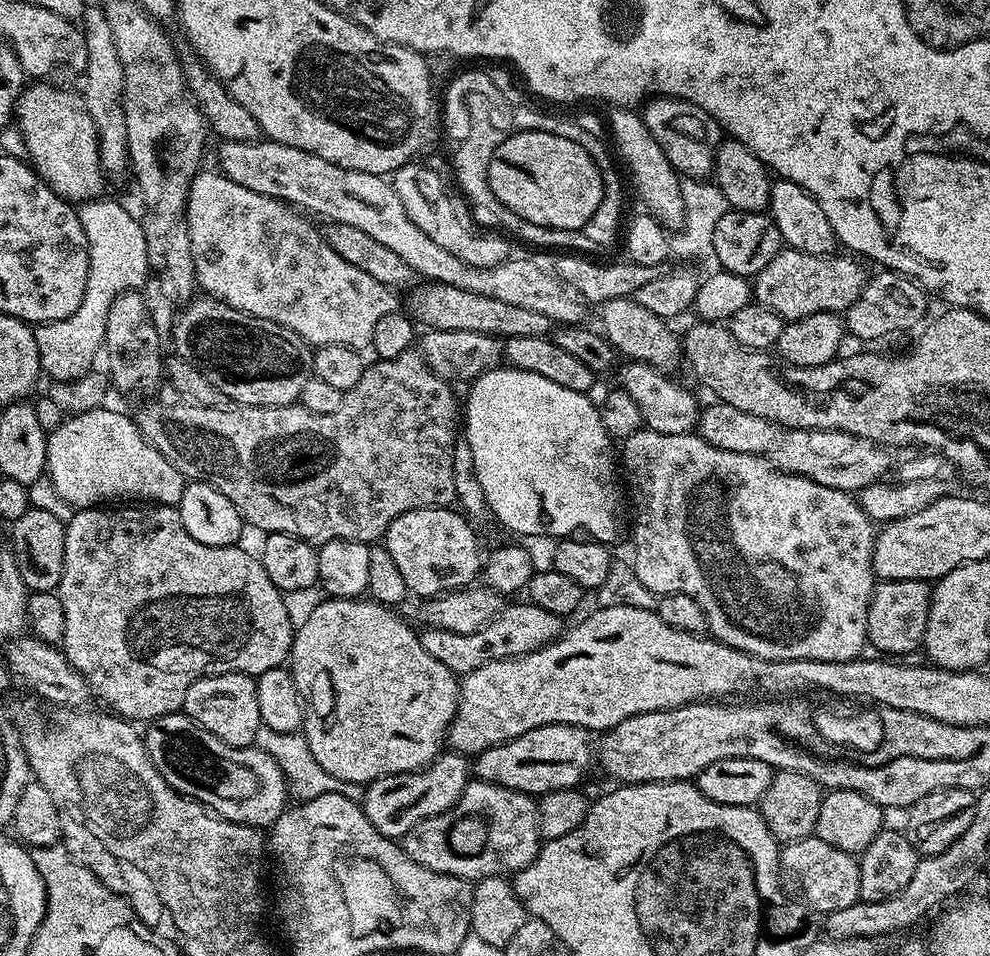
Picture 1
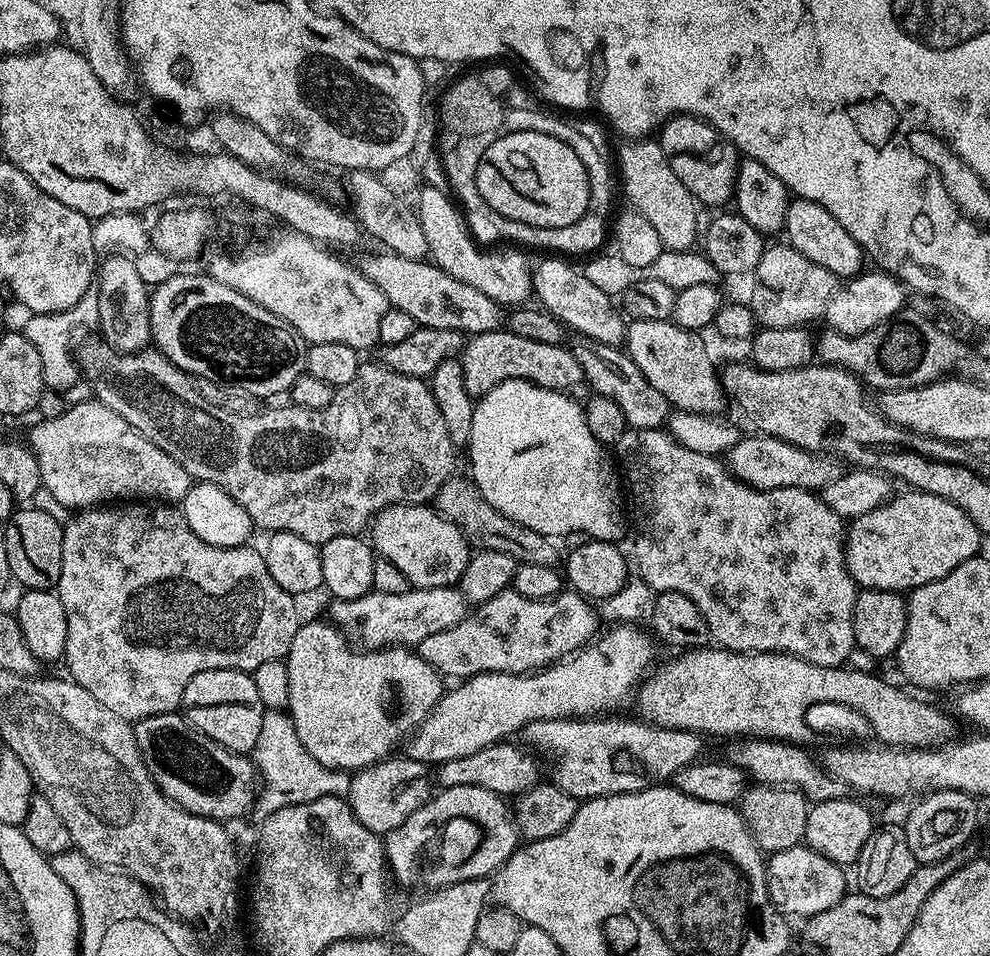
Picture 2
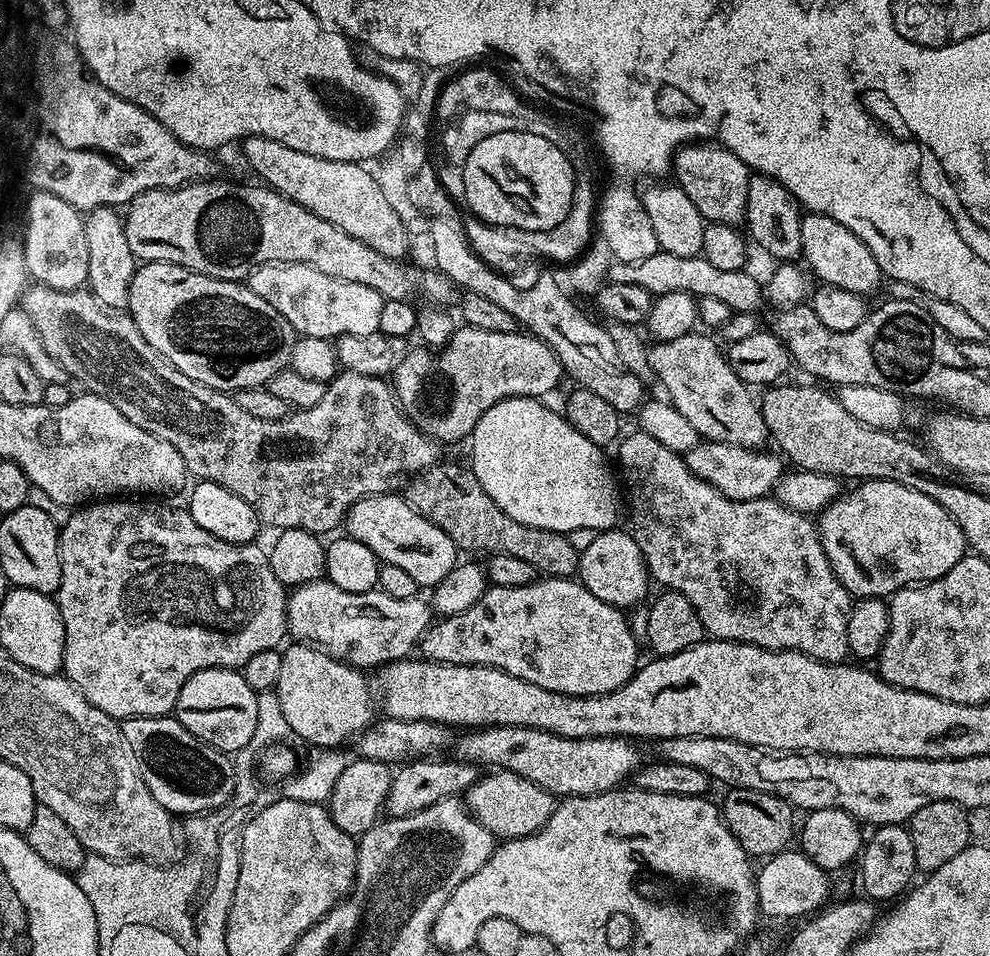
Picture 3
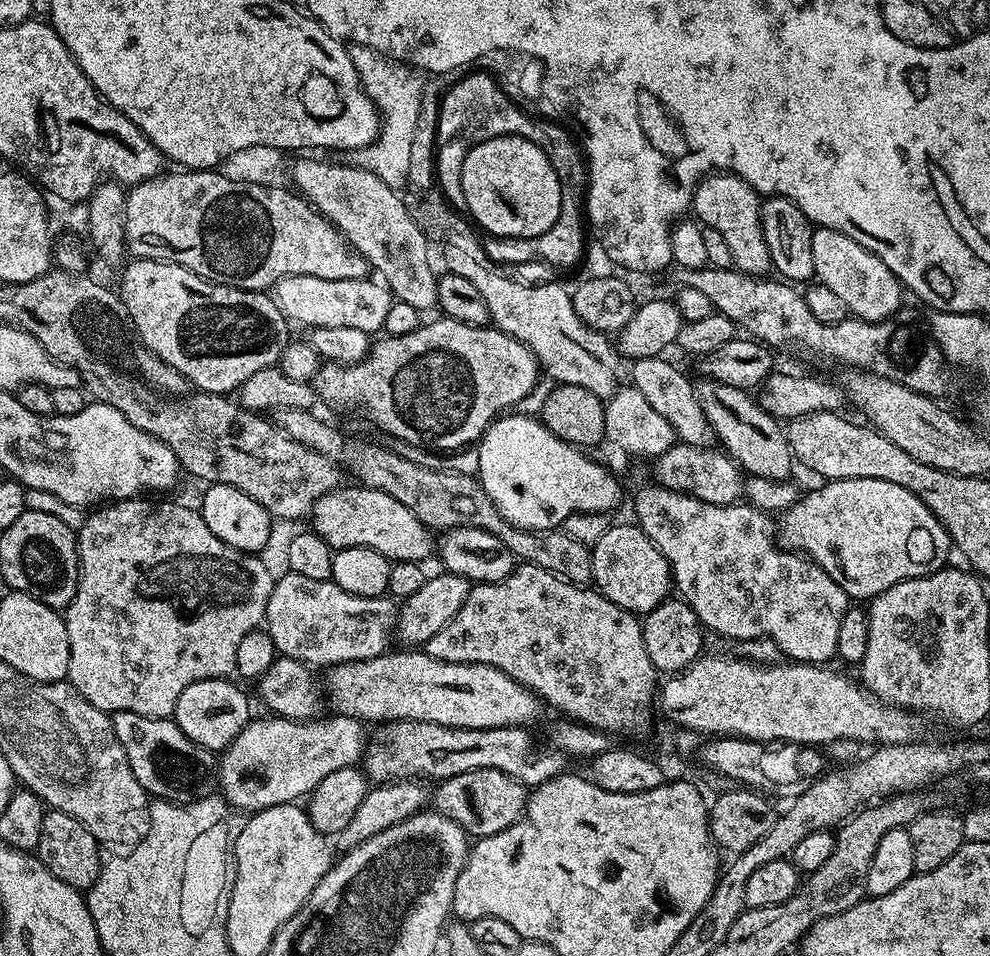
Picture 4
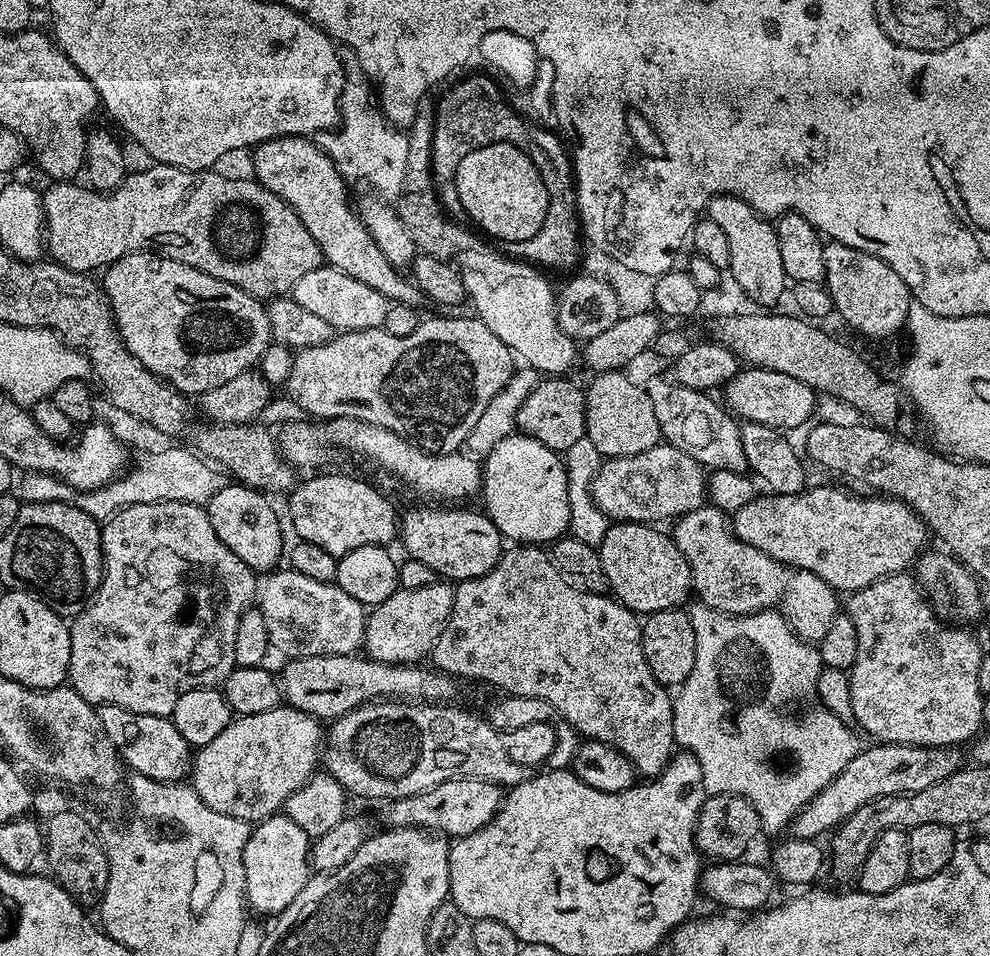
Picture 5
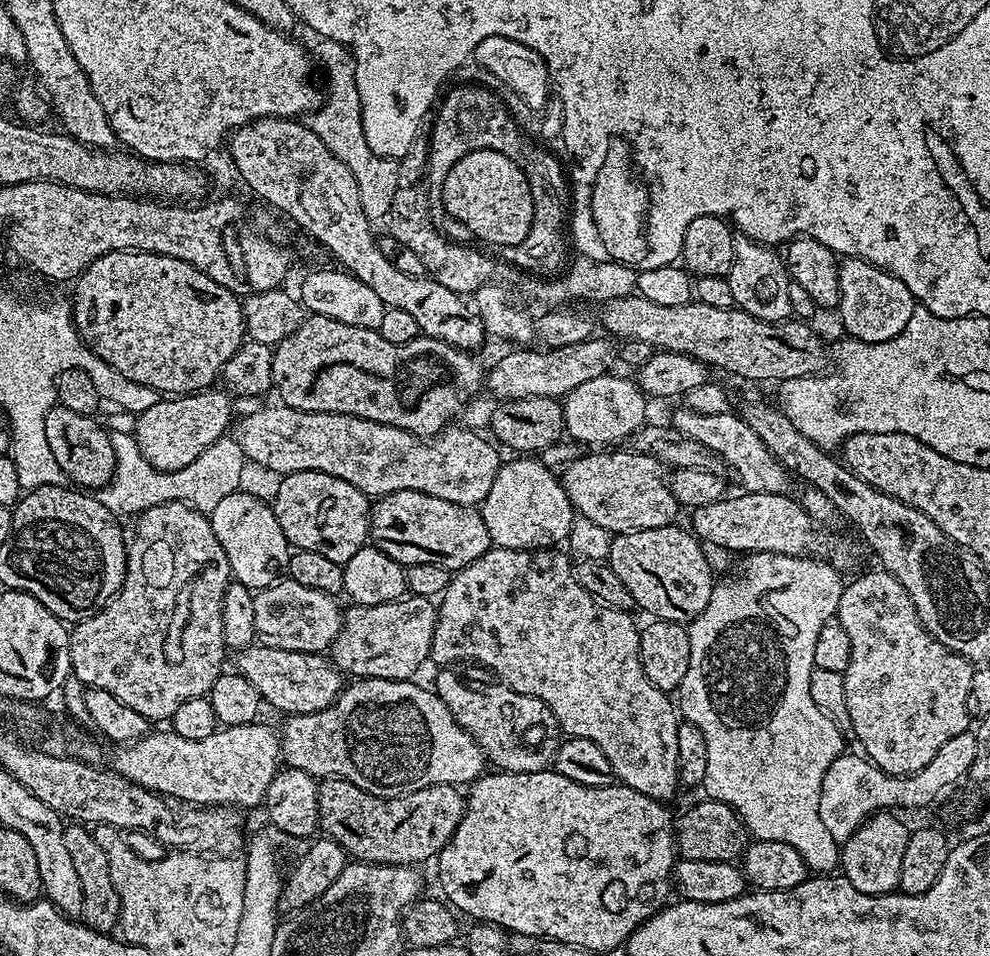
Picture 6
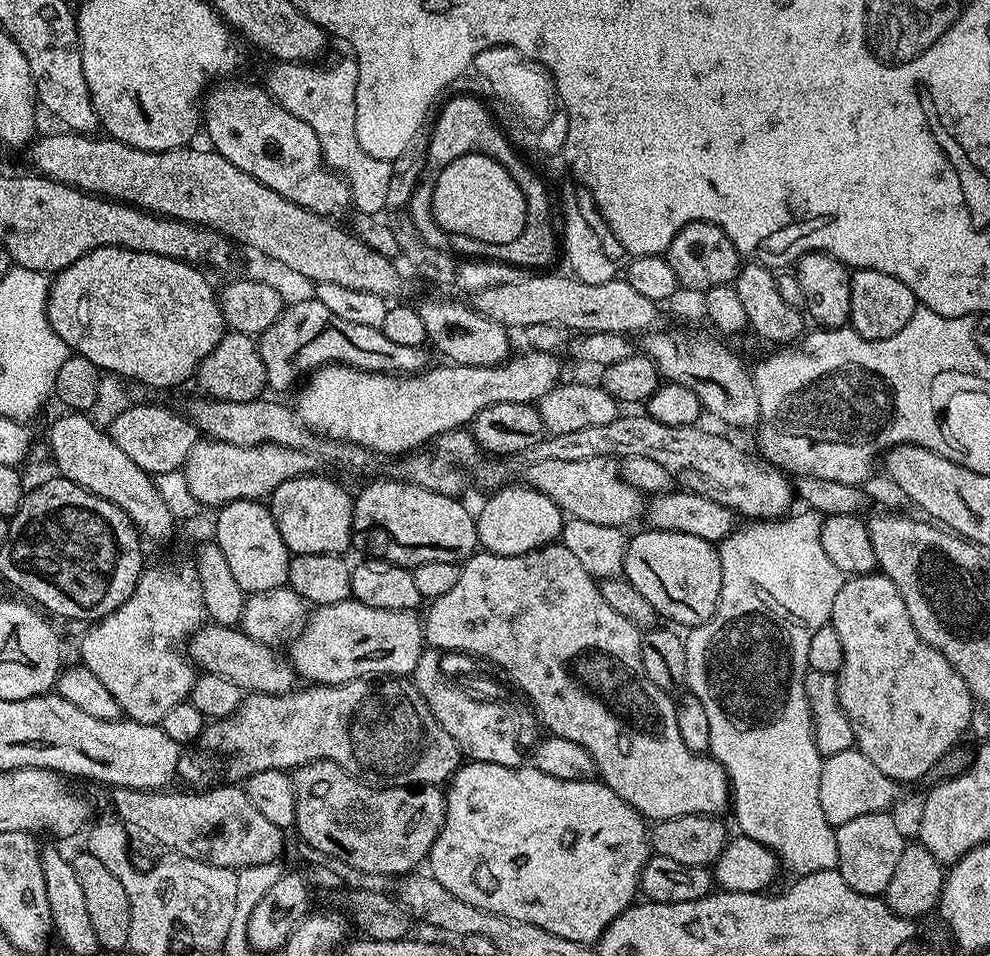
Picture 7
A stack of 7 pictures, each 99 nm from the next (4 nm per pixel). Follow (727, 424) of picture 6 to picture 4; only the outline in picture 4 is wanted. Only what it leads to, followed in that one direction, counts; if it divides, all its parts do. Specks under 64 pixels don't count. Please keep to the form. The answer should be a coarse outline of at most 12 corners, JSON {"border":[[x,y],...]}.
{"border":[[668,358],[631,361],[636,388],[679,443],[711,448],[693,383]]}

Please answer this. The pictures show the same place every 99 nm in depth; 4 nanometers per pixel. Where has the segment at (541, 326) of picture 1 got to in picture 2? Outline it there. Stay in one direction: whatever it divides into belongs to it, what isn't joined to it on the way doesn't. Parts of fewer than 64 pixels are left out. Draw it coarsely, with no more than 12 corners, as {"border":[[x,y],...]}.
{"border":[[389,250],[359,272],[419,327],[495,332],[502,305]]}

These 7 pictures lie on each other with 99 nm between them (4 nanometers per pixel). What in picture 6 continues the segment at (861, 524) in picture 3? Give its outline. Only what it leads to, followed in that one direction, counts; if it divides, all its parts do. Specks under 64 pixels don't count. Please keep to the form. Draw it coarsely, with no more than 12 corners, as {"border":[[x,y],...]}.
{"border":[[741,491],[691,509],[693,533],[728,552],[827,558],[823,536],[799,499]]}

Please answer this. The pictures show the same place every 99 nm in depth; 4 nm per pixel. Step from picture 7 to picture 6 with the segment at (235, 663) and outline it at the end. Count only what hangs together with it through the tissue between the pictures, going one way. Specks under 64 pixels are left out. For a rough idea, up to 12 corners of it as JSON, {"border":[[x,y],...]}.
{"border":[[253,642],[235,672],[288,716],[328,707],[342,687],[324,654]]}

